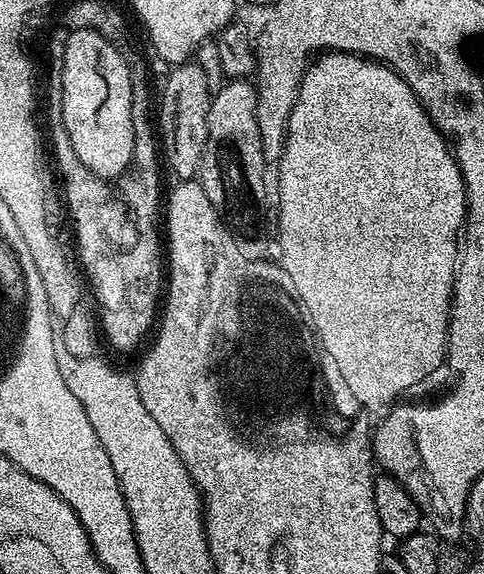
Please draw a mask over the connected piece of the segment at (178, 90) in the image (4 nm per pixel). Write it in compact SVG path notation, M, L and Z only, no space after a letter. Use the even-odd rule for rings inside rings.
M195 61L177 63L164 79L164 92L160 95L160 123L158 119L158 139L162 144L162 155L166 167L173 171L180 181L192 181L199 176L200 166L204 160L204 150L208 140L208 110L212 104L213 92L208 90L206 75Z

